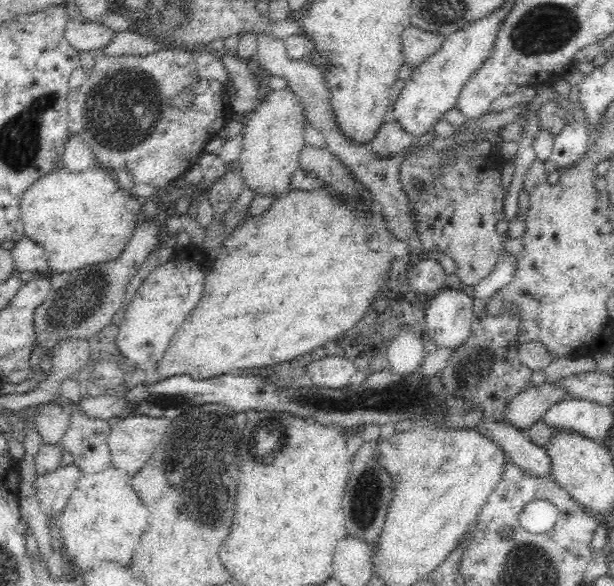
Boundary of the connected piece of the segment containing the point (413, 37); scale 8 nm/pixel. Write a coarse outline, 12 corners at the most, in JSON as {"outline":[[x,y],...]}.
{"outline":[[409,25],[401,36],[406,63],[419,66],[439,51],[441,33]]}

